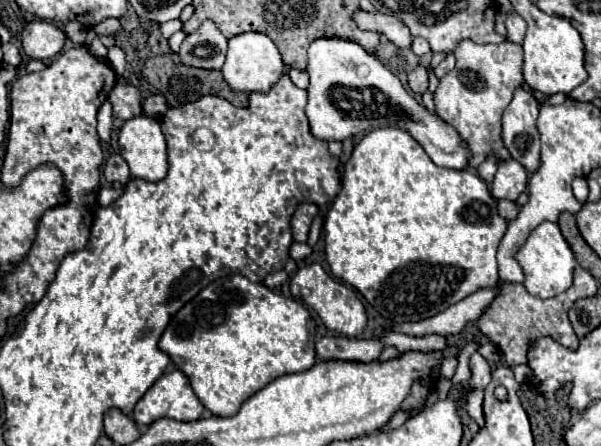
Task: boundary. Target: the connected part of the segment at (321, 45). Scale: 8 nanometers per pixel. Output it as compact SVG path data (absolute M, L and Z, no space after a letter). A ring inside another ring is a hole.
M323 36L315 38L309 46L309 100L305 114L309 118L311 134L319 140L345 140L361 132L369 132L381 126L393 126L407 130L427 152L427 156L443 168L463 170L467 168L469 150L461 144L459 134L447 126L439 116L427 112L399 82L399 78L387 70L387 66L361 44Z

